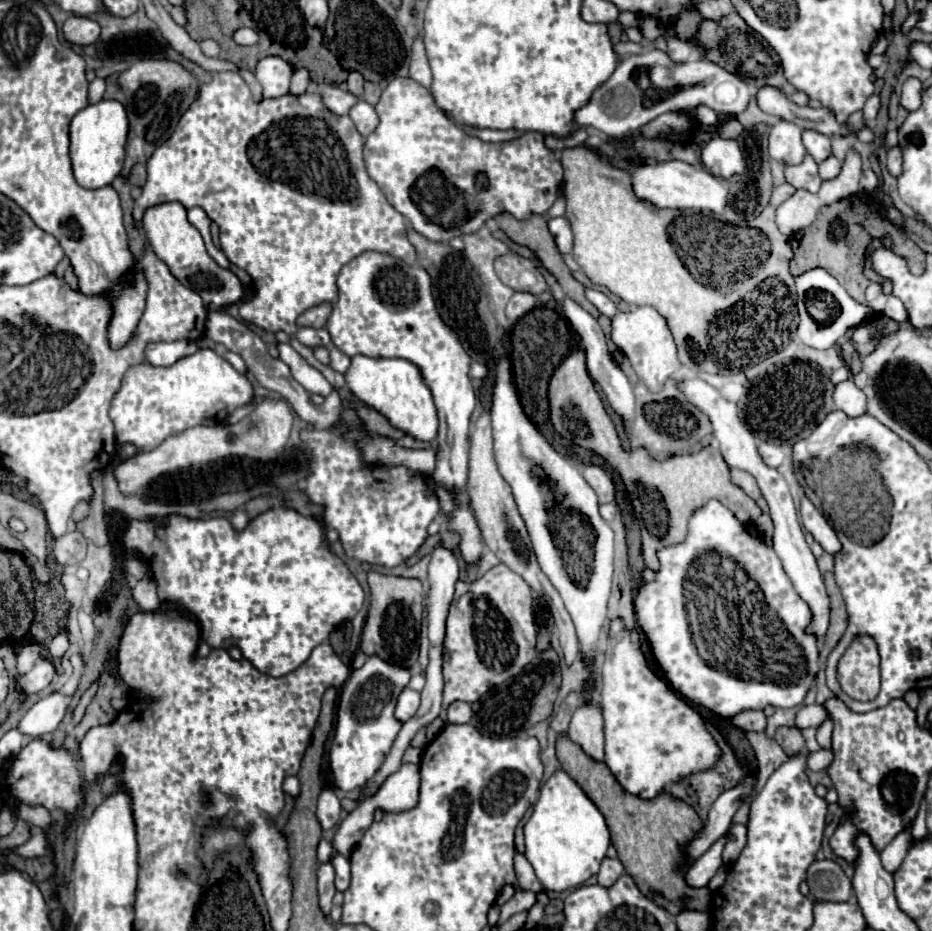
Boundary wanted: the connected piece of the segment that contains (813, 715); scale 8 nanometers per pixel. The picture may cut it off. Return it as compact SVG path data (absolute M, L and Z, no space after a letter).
M806 705L796 715L796 727L818 727L826 717L828 713L822 705Z

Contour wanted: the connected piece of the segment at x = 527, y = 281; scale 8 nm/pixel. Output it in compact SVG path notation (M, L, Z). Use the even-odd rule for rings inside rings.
M516 253L498 257L494 267L496 267L500 281L516 291L530 291L530 293L538 295L548 289L542 273L534 267L534 263Z

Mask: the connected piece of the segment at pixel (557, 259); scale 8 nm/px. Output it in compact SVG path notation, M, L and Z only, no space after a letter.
M504 213L504 215L496 217L496 223L514 243L526 245L540 259L540 263L558 279L558 283L568 299L576 301L586 311L594 311L594 307L584 297L584 287L572 277L570 269L562 261L562 255L548 231L544 217L534 215L528 221L518 221L512 215Z

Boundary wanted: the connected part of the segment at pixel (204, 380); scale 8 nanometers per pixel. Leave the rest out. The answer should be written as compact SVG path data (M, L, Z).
M200 349L176 361L172 367L136 365L128 369L120 391L112 399L110 417L120 443L132 443L140 451L158 447L168 435L196 425L222 423L238 407L254 399L254 387L244 373L238 373L212 349Z

